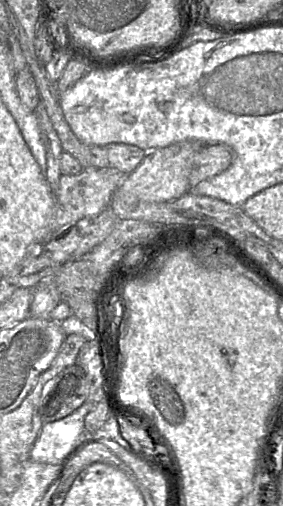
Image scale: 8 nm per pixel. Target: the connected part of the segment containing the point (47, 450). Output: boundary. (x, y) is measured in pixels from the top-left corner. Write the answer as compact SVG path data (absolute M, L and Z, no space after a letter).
M85 401L70 415L51 423L44 423L31 449L30 460L58 465L75 445L86 442L84 419L97 403L99 402Z

